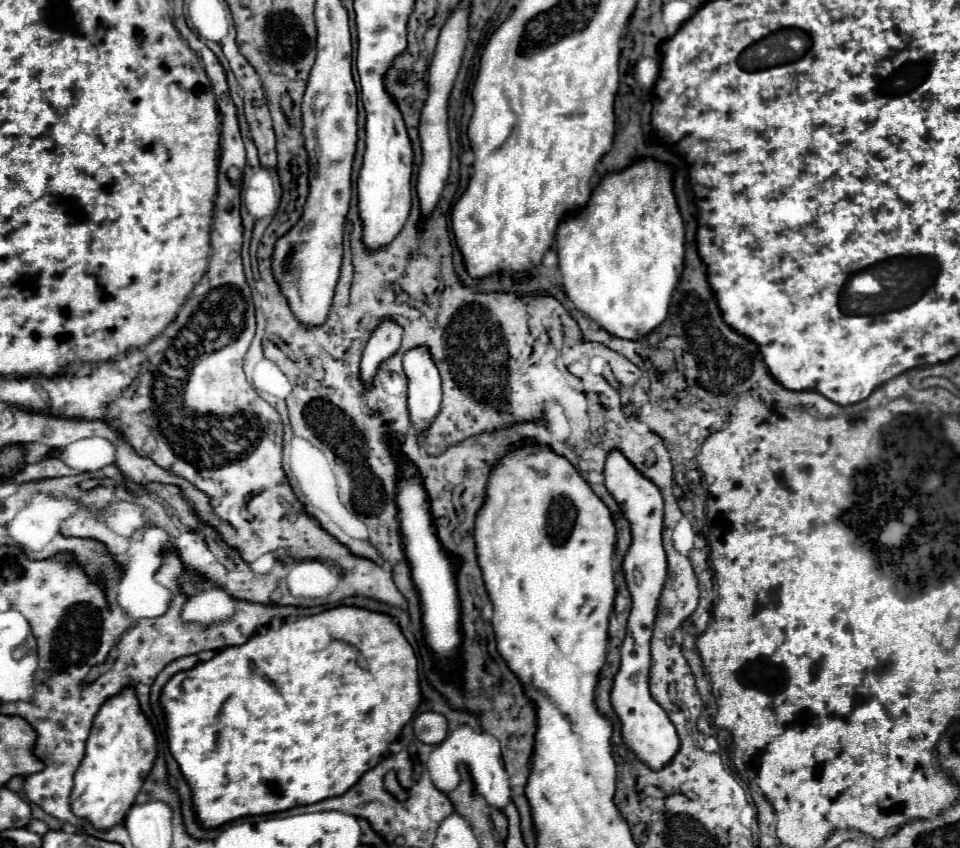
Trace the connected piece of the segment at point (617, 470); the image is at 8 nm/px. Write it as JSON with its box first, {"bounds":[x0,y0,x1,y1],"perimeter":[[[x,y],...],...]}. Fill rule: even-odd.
{"bounds":[603,450,679,770],"perimeter":[[[613,450],[609,454],[603,476],[609,494],[617,500],[619,508],[623,510],[625,518],[631,524],[631,546],[623,558],[623,572],[633,606],[627,622],[627,636],[621,646],[621,668],[615,676],[613,690],[611,690],[611,704],[623,724],[625,744],[649,768],[659,770],[667,766],[679,750],[679,736],[675,732],[675,726],[667,718],[665,710],[649,694],[649,666],[651,666],[649,644],[651,644],[653,624],[657,616],[657,602],[667,578],[667,558],[661,544],[663,498],[659,488],[651,480],[643,478],[619,450]]]}

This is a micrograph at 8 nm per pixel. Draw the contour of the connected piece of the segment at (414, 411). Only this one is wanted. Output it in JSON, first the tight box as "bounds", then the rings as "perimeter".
{"bounds":[403,346,441,436],"perimeter":[[[425,346],[409,350],[403,356],[403,370],[407,376],[407,410],[411,428],[421,436],[439,414],[441,378]]]}

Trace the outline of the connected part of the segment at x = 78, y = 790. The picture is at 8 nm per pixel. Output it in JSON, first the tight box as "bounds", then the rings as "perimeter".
{"bounds":[71,688,157,830],"perimeter":[[[127,688],[123,694],[109,698],[103,710],[95,716],[87,750],[81,766],[75,772],[75,786],[71,792],[71,810],[77,818],[87,820],[95,830],[111,830],[123,824],[135,796],[141,790],[153,760],[157,756],[157,740],[151,724],[139,708],[135,690]]]}

